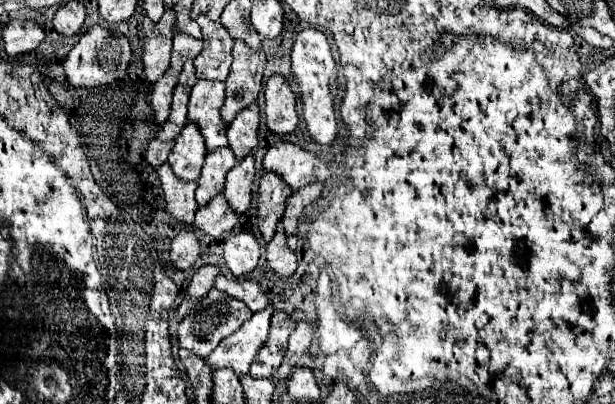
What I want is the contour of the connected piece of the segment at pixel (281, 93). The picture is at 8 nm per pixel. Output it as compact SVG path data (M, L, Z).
M275 75L265 83L265 125L273 135L287 135L297 125L295 93L289 83Z

